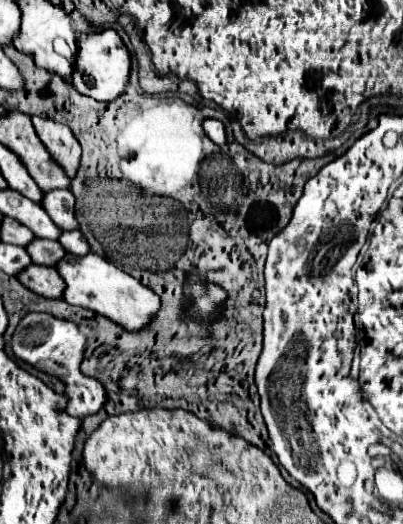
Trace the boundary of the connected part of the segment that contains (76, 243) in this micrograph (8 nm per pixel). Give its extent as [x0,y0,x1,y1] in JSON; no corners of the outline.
[58,229,90,257]

